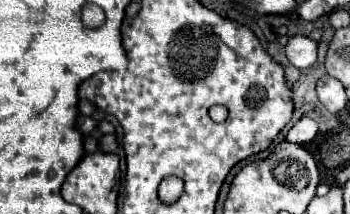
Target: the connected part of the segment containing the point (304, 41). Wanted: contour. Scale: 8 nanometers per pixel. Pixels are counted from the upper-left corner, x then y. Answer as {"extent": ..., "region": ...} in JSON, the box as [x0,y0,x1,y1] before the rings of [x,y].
{"extent":[286,35,318,69],"region":[[[294,35],[286,45],[288,61],[298,69],[308,69],[316,63],[318,43],[306,35]]]}

